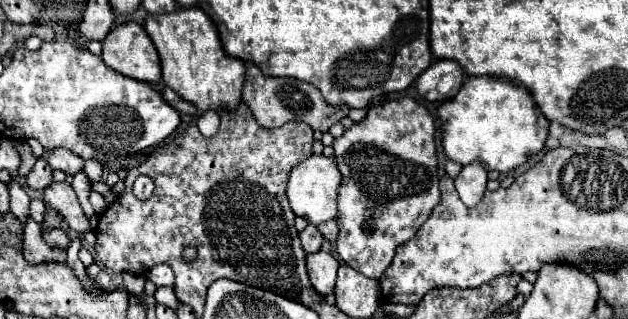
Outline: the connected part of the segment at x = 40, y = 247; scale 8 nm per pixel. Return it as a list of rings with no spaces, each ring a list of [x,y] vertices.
[[[30,219],[30,223],[24,227],[22,253],[24,253],[24,259],[30,261],[32,265],[44,263],[44,261],[56,261],[56,263],[64,263],[66,261],[66,251],[50,247],[42,239],[42,227],[34,219]]]

